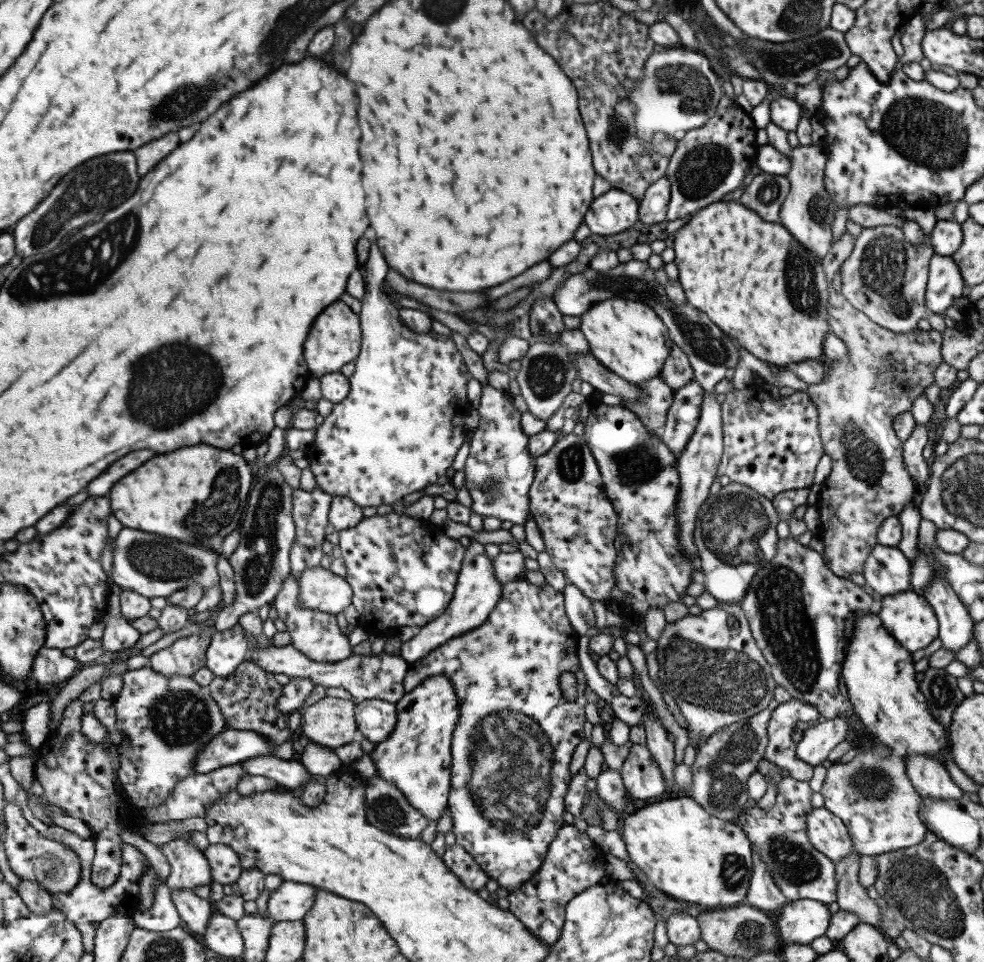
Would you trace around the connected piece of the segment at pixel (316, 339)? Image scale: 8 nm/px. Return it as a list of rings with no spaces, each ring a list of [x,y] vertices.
[[[344,302],[330,304],[318,320],[304,344],[304,360],[312,377],[321,377],[330,372],[338,372],[342,366],[354,361],[361,350],[362,331],[359,315],[356,316]]]

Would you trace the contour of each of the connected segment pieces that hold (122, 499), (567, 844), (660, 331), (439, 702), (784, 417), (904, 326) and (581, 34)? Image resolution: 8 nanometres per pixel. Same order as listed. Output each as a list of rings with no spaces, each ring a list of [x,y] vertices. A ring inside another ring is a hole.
[[[180,448],[144,462],[116,482],[108,496],[112,514],[124,527],[198,543],[220,554],[224,537],[243,520],[253,478],[248,461],[231,450]]]
[[[564,824],[554,841],[549,844],[547,855],[538,872],[507,896],[509,911],[543,944],[553,944],[561,935],[565,923],[566,904],[579,892],[607,880],[604,864],[606,854],[587,836],[587,832],[580,832],[574,825]]]
[[[610,298],[592,305],[579,317],[579,329],[590,346],[589,352],[602,366],[632,384],[644,383],[661,374],[674,343],[658,313],[647,304],[626,298]]]
[[[435,674],[423,680],[416,689],[402,696],[395,707],[398,718],[396,728],[388,739],[375,744],[374,751],[370,755],[376,765],[376,775],[393,784],[414,808],[426,816],[428,821],[438,821],[447,808],[451,791],[452,738],[454,738],[454,728],[460,720],[460,702],[456,697],[456,690],[449,676]]]
[[[745,383],[740,389],[726,394],[721,404],[723,428],[723,453],[718,465],[717,476],[728,476],[732,484],[752,488],[768,500],[789,490],[809,489],[813,485],[816,465],[825,454],[819,429],[819,412],[807,391],[784,392],[774,399],[760,386]]]
[[[896,226],[864,227],[850,257],[841,264],[841,295],[876,324],[896,333],[913,331],[927,315],[925,291],[932,246],[912,245]]]
[[[600,1],[592,4],[565,4],[558,16],[550,20],[545,14],[540,14],[537,7],[526,14],[524,24],[530,28],[530,34],[538,42],[544,52],[554,56],[554,60],[560,64],[560,68],[570,76],[572,84],[578,90],[580,96],[580,114],[588,130],[590,138],[590,150],[594,156],[594,168],[596,174],[604,177],[611,186],[628,194],[631,194],[637,201],[644,198],[646,189],[657,180],[667,176],[667,168],[670,157],[673,156],[677,147],[677,138],[658,131],[651,138],[653,151],[649,153],[637,135],[635,125],[635,114],[637,108],[631,103],[629,94],[633,88],[641,82],[646,60],[654,52],[656,43],[650,38],[649,25],[640,22],[633,12],[624,12],[613,6],[610,1]]]

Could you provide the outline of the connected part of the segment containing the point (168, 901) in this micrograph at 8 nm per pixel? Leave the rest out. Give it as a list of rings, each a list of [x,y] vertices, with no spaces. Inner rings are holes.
[[[165,882],[156,885],[152,906],[149,909],[136,909],[132,914],[136,928],[166,932],[184,926],[174,903],[171,888]]]

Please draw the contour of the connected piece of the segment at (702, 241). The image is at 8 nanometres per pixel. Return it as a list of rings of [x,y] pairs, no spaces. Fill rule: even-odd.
[[[716,201],[708,207],[700,209],[694,214],[691,220],[680,228],[674,234],[674,252],[676,257],[673,260],[678,267],[680,286],[685,292],[686,304],[692,305],[694,308],[705,312],[716,326],[719,326],[726,334],[737,342],[737,345],[756,358],[769,362],[769,364],[777,364],[782,367],[792,367],[794,363],[803,360],[818,360],[822,356],[822,347],[824,347],[824,339],[830,331],[828,324],[827,304],[829,299],[828,280],[820,259],[816,258],[812,252],[808,252],[788,230],[786,227],[778,223],[770,223],[764,221],[754,212],[745,208],[739,201]]]

